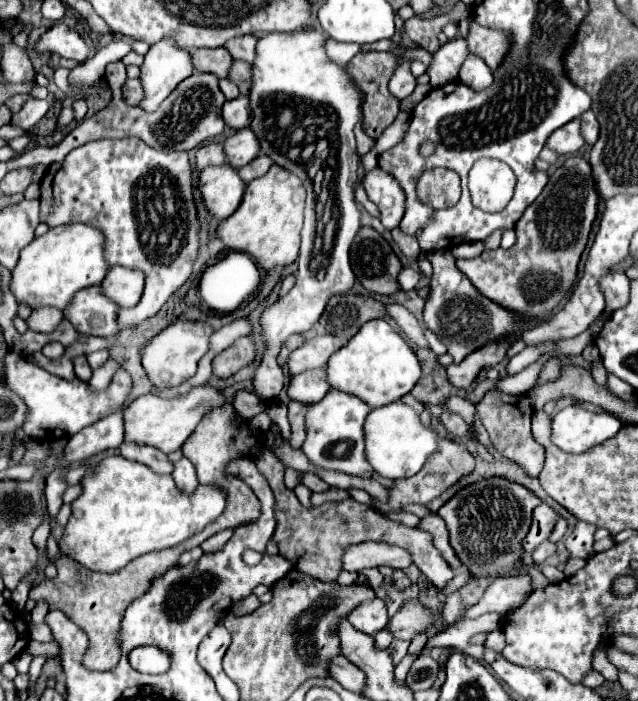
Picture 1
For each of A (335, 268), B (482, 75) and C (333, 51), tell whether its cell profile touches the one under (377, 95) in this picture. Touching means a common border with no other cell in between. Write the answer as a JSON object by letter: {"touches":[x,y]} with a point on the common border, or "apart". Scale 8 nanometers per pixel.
{"A":{"touches":[349,74]},"B":"apart","C":{"touches":[353,58]}}

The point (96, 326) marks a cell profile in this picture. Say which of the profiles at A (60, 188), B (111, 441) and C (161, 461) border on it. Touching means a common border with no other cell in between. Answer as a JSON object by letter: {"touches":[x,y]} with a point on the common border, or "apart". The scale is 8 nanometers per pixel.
{"A":{"touches":[118,320]},"B":"apart","C":"apart"}

